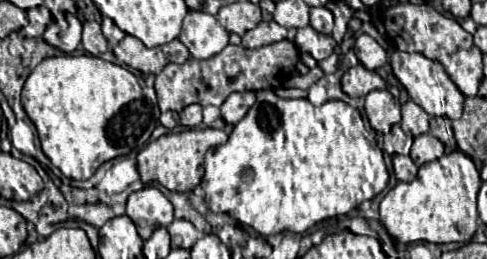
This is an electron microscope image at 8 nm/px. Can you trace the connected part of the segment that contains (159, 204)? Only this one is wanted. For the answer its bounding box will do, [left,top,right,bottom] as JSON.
[126,187,174,239]

